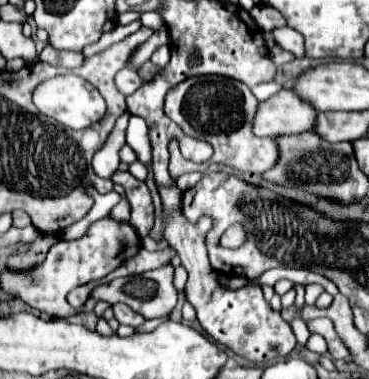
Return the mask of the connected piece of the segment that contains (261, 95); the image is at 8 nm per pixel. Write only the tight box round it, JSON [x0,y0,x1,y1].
[252,81,282,101]

